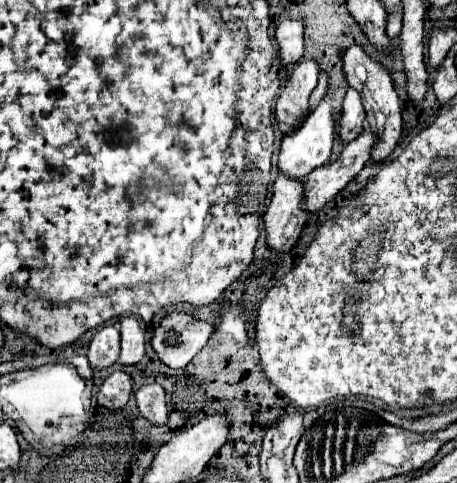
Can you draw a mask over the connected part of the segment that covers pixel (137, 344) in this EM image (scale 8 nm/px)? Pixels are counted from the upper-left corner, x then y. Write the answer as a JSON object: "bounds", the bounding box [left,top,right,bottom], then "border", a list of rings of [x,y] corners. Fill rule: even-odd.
{"bounds":[120,316,146,364],"border":[[[126,316],[120,320],[120,340],[122,340],[122,350],[120,350],[120,364],[138,364],[144,354],[146,354],[146,338],[144,330],[140,328],[138,320],[134,316]]]}

